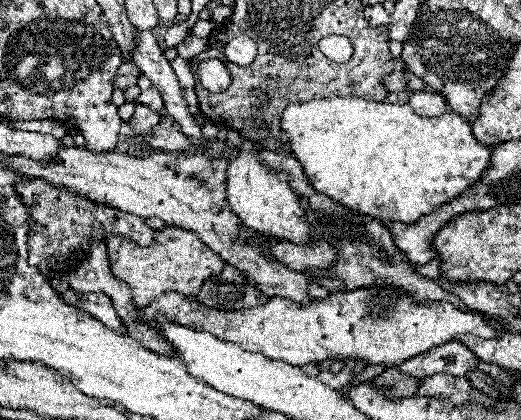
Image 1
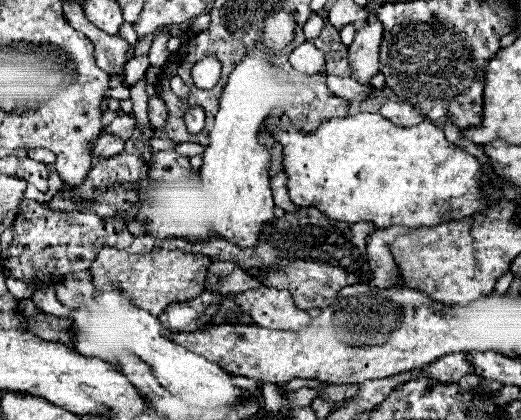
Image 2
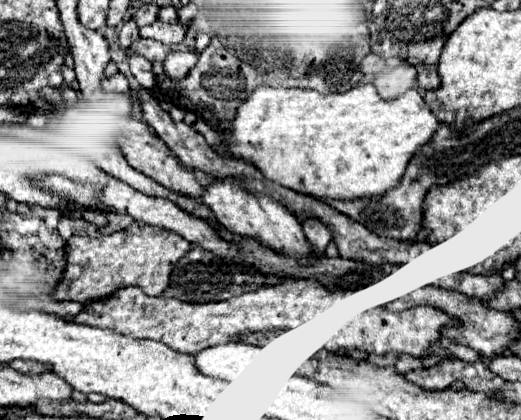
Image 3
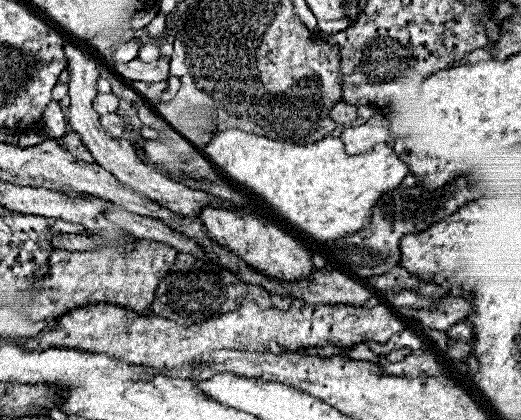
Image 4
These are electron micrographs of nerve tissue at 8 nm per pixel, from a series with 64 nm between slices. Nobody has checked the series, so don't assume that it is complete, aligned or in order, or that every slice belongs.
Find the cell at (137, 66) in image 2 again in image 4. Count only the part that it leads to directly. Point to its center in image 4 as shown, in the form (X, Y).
(127, 52)

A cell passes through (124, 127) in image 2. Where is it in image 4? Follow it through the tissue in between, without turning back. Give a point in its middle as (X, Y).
(101, 104)

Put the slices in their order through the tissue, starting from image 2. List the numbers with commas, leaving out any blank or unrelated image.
2, 1, 3, 4

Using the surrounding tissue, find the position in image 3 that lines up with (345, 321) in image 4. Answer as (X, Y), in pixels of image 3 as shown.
(374, 323)

